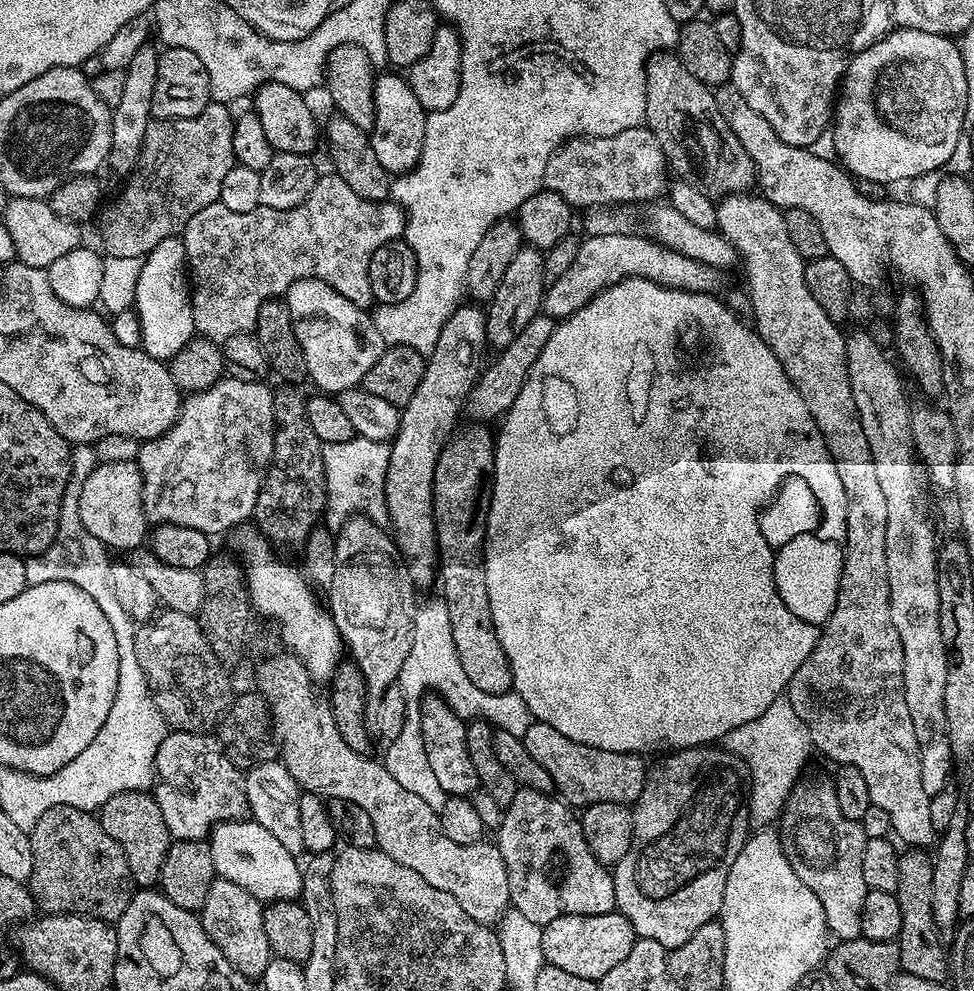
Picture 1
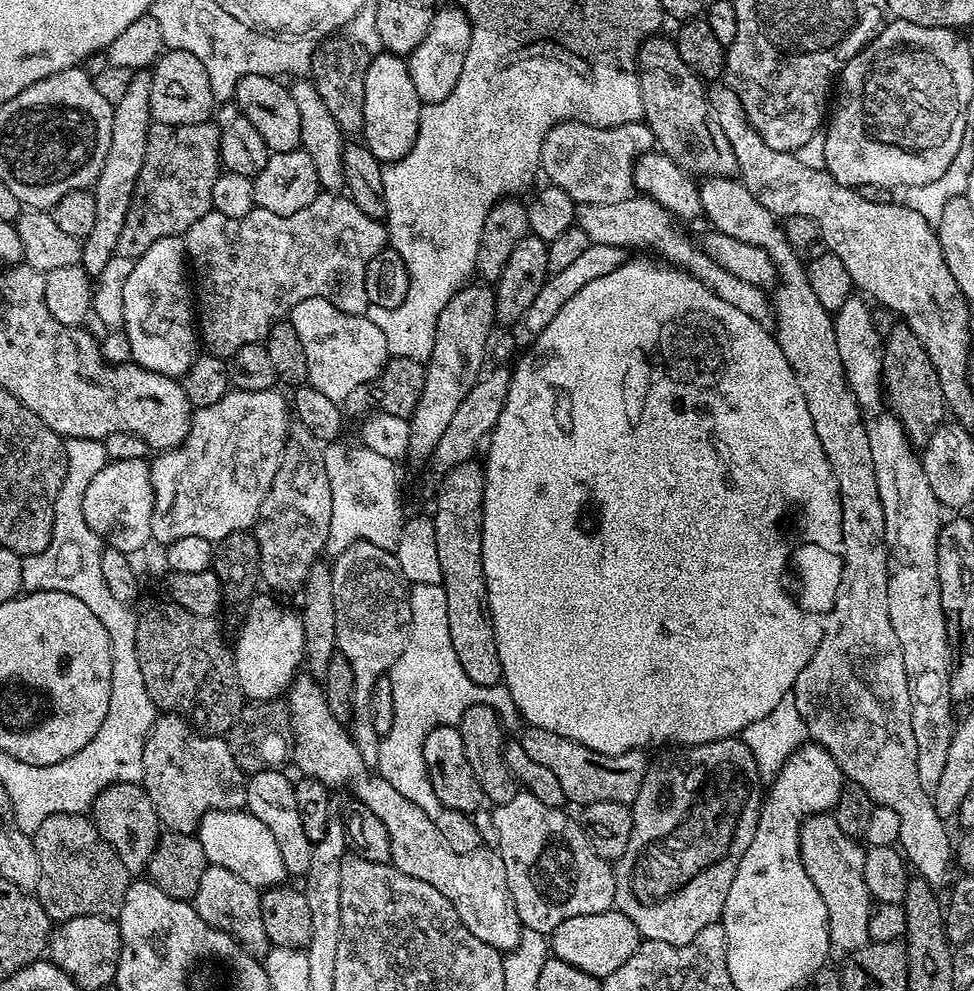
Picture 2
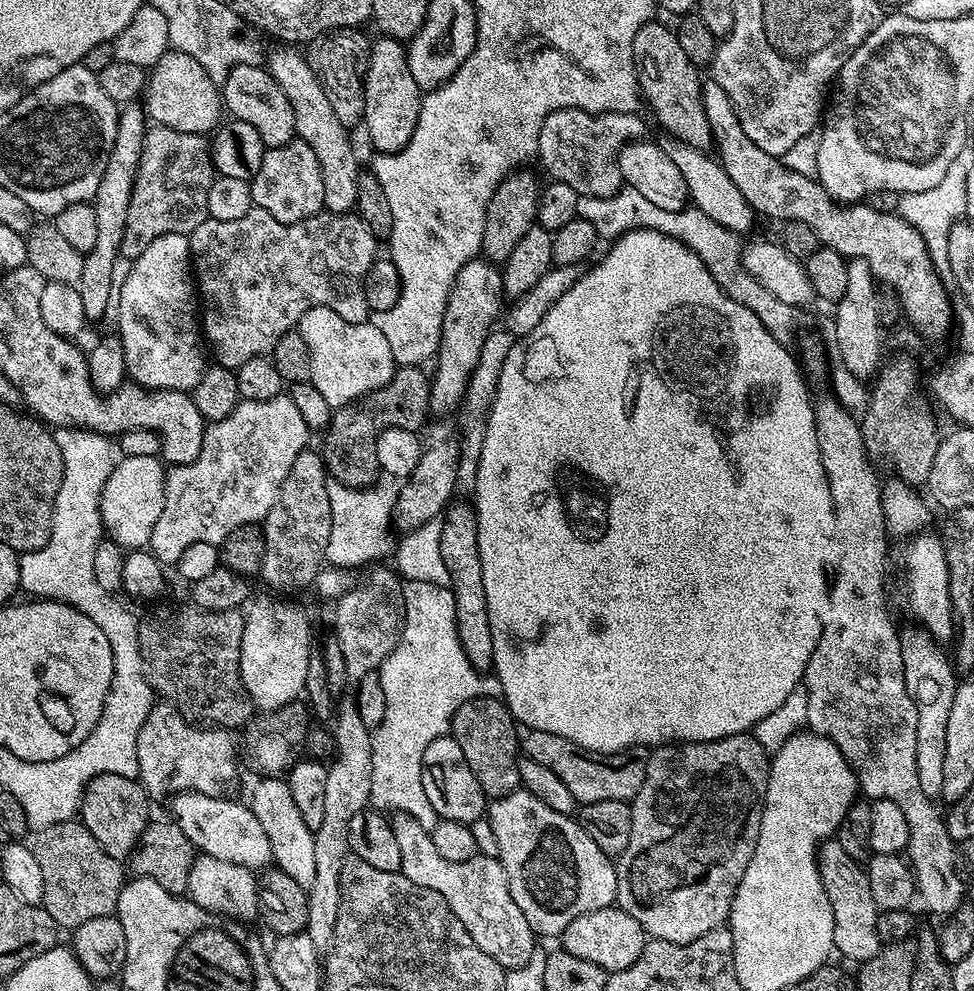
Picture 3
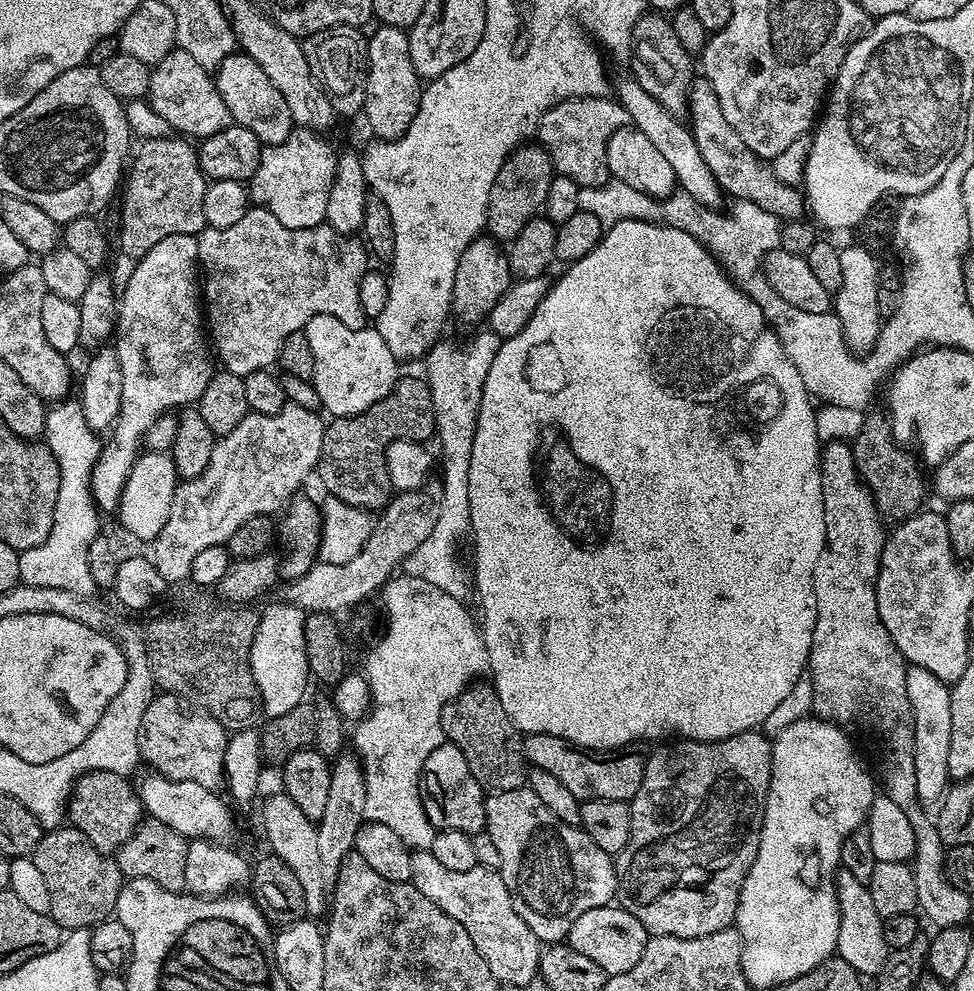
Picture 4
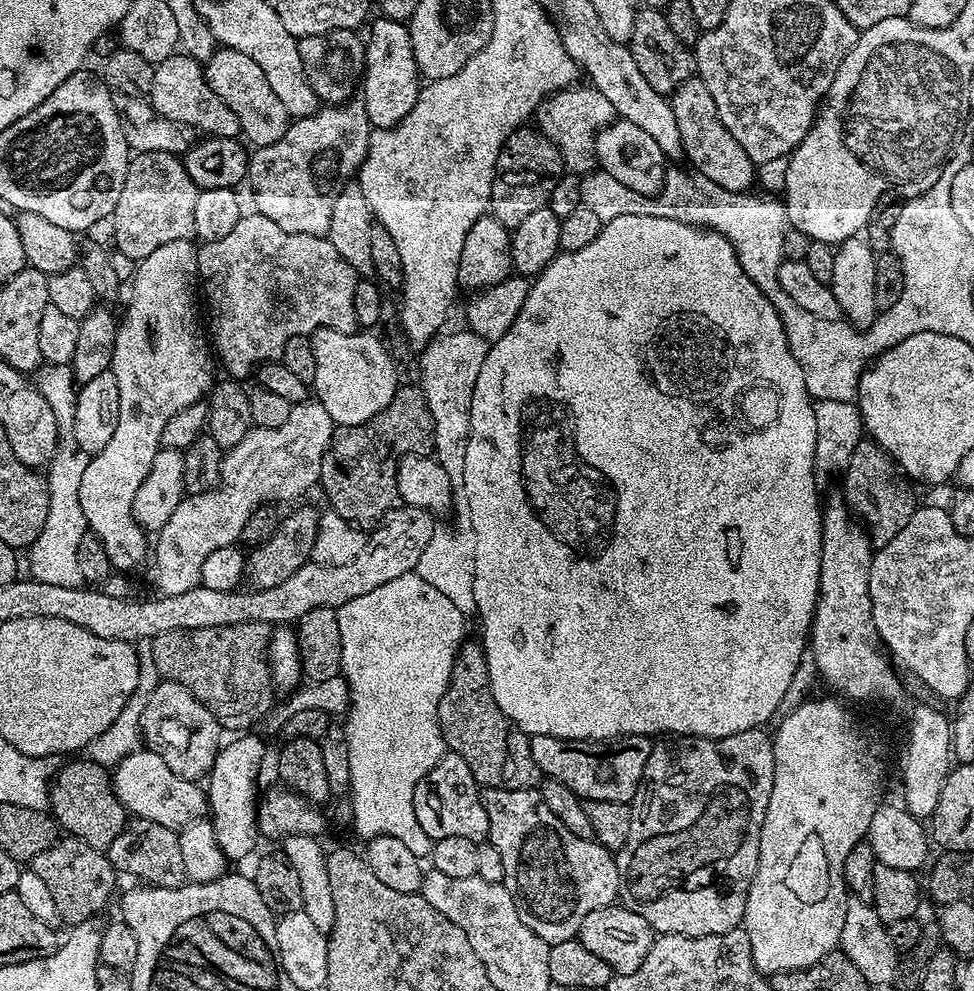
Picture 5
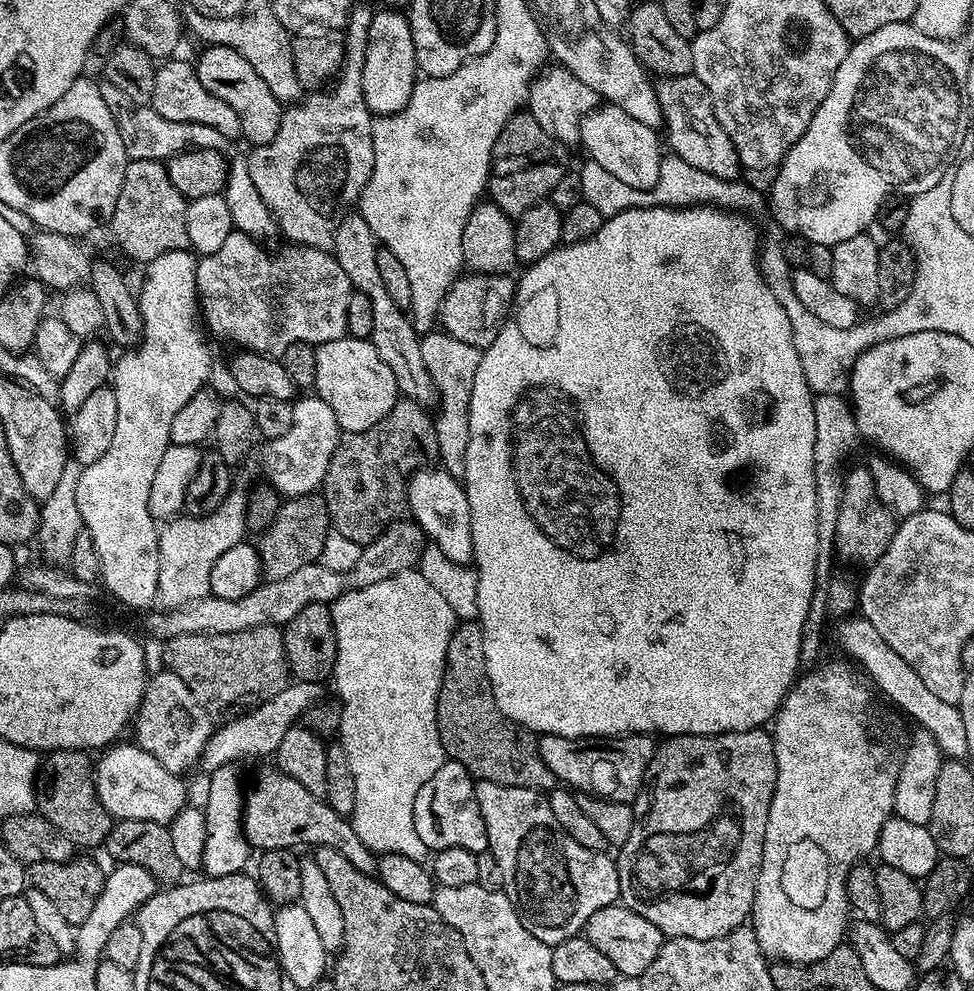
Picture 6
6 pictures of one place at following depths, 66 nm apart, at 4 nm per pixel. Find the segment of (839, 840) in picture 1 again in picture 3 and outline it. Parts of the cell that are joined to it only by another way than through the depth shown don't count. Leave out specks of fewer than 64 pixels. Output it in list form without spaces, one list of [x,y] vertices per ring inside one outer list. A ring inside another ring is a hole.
[[[829,838],[818,849],[818,863],[822,886],[826,886],[826,898],[830,898],[830,910],[834,910],[834,942],[833,949],[841,952],[848,960],[863,962],[874,958],[882,947],[878,938],[878,918],[880,912],[874,906],[874,898],[870,894],[870,882],[867,871],[861,861],[850,858],[846,850],[842,850],[839,839]]]

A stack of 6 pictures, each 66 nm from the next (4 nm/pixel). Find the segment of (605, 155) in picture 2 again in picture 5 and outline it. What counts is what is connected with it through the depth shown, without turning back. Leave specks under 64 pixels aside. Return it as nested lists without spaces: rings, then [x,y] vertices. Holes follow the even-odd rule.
[[[573,86],[553,92],[547,100],[536,107],[534,117],[539,131],[544,133],[562,154],[565,169],[572,174],[585,174],[597,167],[596,139],[607,124],[617,119],[614,106],[610,106],[606,94],[591,86]]]

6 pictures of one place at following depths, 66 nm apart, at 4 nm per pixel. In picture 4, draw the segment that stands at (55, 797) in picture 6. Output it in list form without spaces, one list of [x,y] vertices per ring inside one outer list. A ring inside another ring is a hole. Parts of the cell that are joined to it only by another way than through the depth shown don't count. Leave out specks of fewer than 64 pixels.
[[[94,770],[76,779],[72,793],[68,795],[66,820],[71,827],[90,838],[94,850],[115,854],[140,825],[145,811],[133,781],[130,781],[128,776],[110,770]]]

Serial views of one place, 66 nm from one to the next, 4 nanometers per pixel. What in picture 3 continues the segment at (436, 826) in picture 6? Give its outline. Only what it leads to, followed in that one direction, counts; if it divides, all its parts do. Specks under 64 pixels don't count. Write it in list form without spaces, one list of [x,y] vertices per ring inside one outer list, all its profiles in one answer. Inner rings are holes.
[[[455,735],[439,736],[426,746],[426,754],[422,754],[422,790],[426,790],[426,798],[430,798],[430,806],[434,806],[439,819],[471,826],[485,815],[484,791],[478,786],[478,778],[474,778],[474,770],[470,770]]]

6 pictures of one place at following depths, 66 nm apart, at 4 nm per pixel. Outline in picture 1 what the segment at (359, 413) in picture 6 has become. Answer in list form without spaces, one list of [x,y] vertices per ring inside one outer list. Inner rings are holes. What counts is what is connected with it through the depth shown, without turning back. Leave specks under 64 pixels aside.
[[[299,280],[290,285],[286,293],[288,313],[298,334],[302,354],[306,358],[308,380],[316,383],[321,393],[339,394],[363,385],[366,370],[378,362],[386,345],[378,334],[371,315],[354,306],[338,290],[321,280]]]

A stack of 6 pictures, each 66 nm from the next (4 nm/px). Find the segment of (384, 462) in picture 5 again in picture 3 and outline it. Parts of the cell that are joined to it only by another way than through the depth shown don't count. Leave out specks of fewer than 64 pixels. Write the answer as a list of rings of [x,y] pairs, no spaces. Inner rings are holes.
[[[400,366],[396,373],[378,390],[368,393],[359,403],[347,404],[332,413],[324,436],[322,455],[325,469],[335,483],[350,488],[367,488],[378,480],[376,439],[388,428],[401,428],[414,433],[421,431],[424,419],[430,416],[429,373],[420,366]]]

